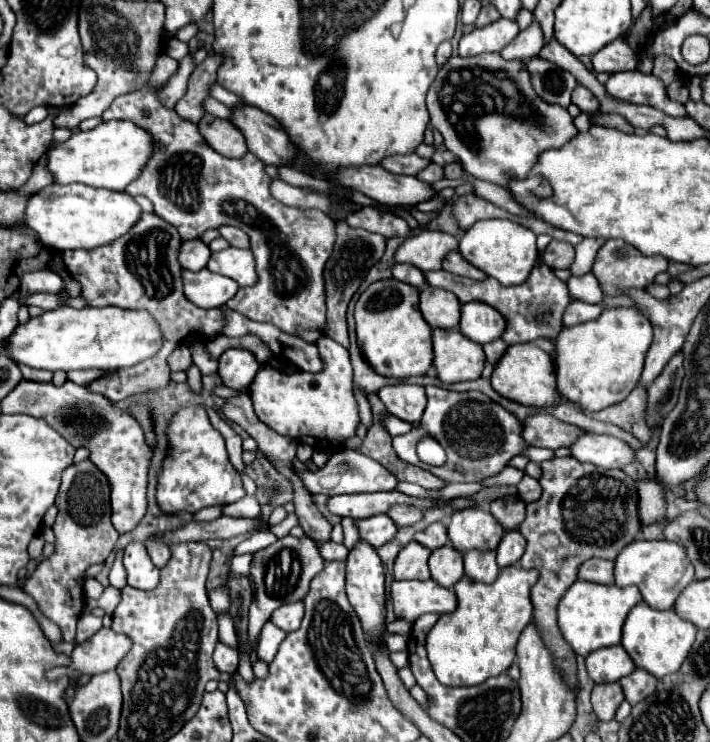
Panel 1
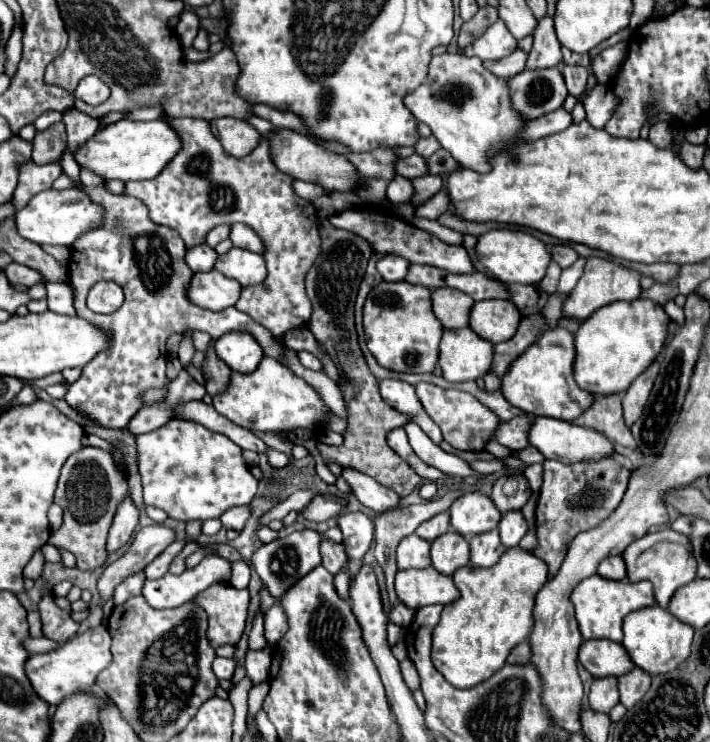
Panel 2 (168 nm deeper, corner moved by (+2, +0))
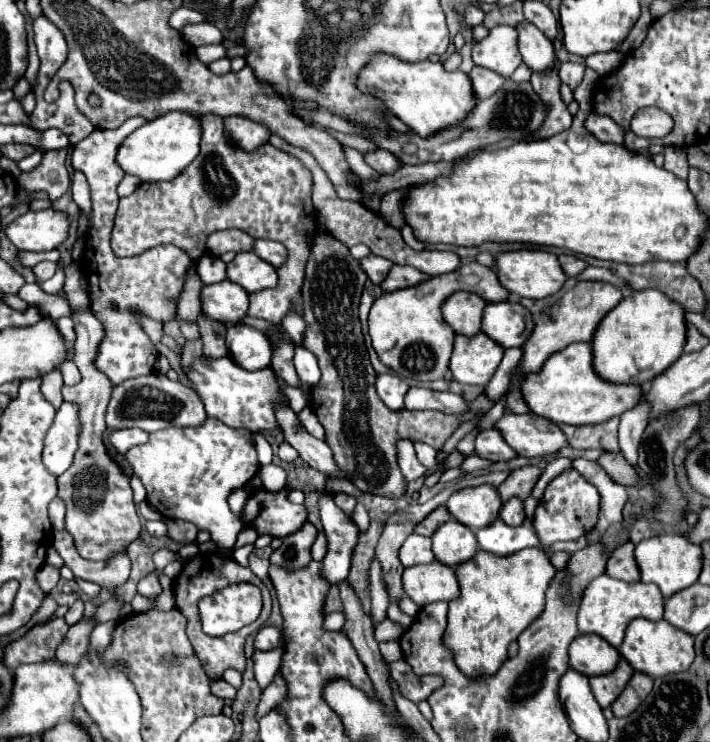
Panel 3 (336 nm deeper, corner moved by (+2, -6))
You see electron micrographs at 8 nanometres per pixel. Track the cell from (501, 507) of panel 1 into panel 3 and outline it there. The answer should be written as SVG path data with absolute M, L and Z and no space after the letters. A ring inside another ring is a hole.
M531 465L511 471L509 477L497 487L497 491L501 495L501 501L505 503L505 499L513 499L513 497L525 501L531 495L531 489L535 487L539 475L541 475L541 469L531 467Z

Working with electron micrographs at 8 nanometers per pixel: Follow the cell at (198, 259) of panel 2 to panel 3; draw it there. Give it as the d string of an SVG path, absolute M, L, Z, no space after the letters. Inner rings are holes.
M205 253L197 261L197 275L205 285L219 283L219 281L225 279L225 263L219 257L211 257L211 255Z

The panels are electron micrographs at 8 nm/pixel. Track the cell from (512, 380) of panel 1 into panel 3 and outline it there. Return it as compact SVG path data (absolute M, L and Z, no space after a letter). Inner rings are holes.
M571 343L571 347L565 347L559 355L551 355L551 359L543 363L539 375L527 375L521 383L521 395L531 413L565 425L603 423L617 417L637 405L639 393L641 387L637 385L611 385L595 375L591 365L591 343Z

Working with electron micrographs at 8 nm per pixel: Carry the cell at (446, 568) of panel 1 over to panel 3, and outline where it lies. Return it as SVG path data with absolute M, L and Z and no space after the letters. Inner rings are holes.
M455 519L439 527L431 539L435 559L451 569L457 569L457 565L469 561L479 549L473 531L461 523L455 523Z

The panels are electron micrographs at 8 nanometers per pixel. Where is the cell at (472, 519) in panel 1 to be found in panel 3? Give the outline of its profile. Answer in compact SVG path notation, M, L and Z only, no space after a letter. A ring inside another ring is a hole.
M481 485L455 491L447 501L447 511L469 529L489 527L499 517L501 499L495 487Z

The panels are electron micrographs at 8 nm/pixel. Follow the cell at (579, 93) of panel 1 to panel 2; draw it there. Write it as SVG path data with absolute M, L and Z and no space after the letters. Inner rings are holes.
M563 65L561 67L561 73L563 73L563 79L567 83L567 89L573 97L579 97L583 91L585 91L585 85L587 85L587 77L589 77L589 71L585 67L571 67L571 65Z

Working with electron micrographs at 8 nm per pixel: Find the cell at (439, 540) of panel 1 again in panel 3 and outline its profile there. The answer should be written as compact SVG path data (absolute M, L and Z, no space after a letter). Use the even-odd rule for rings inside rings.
M439 507L435 509L427 519L423 519L417 527L415 527L415 533L417 535L423 535L423 537L431 537L443 523L447 523L451 519L449 511L445 507Z

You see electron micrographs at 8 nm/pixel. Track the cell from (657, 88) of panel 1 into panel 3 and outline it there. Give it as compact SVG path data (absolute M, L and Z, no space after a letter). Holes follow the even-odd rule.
M591 113L587 117L587 121L585 121L585 127L603 143L619 143L619 145L623 145L623 131L619 129L619 125L615 121L611 121L611 117Z

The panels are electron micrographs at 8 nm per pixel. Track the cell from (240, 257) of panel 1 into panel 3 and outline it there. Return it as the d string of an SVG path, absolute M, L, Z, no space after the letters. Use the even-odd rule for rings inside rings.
M251 251L237 253L231 263L227 263L227 279L241 285L247 293L275 287L277 271L267 261L259 259Z

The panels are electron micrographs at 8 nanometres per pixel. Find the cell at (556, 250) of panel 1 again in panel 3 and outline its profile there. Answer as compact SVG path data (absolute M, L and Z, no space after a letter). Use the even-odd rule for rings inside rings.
M559 255L559 263L561 263L567 277L575 277L587 267L587 263L575 255Z

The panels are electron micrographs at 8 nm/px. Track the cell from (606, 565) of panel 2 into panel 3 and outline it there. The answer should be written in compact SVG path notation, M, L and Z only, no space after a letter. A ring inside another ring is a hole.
M627 543L627 545L621 545L617 551L613 551L611 559L607 561L605 573L613 579L621 579L621 581L627 581L627 583L639 581L639 567L635 563L633 549L635 549L635 545Z

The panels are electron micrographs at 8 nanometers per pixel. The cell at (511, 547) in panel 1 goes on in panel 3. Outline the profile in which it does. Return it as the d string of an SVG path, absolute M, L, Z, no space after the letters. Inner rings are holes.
M509 499L503 507L499 517L509 525L509 527L519 527L525 521L525 513L523 513L523 501L521 499Z

